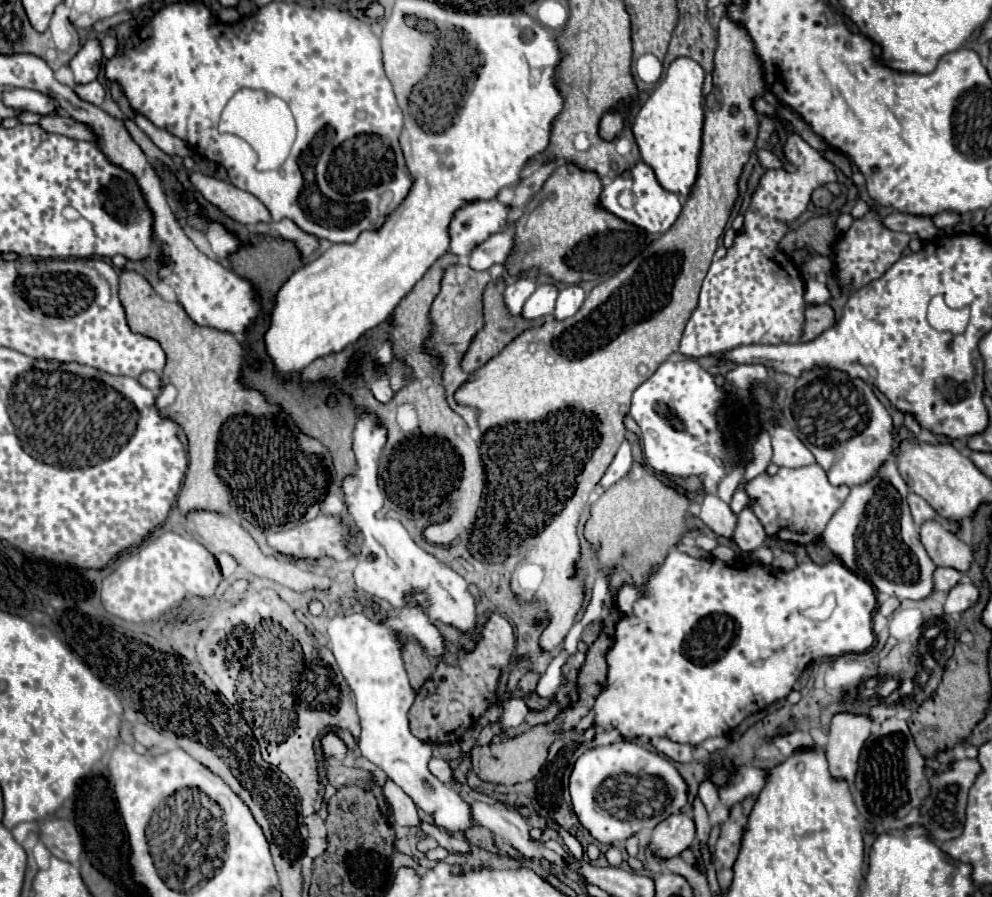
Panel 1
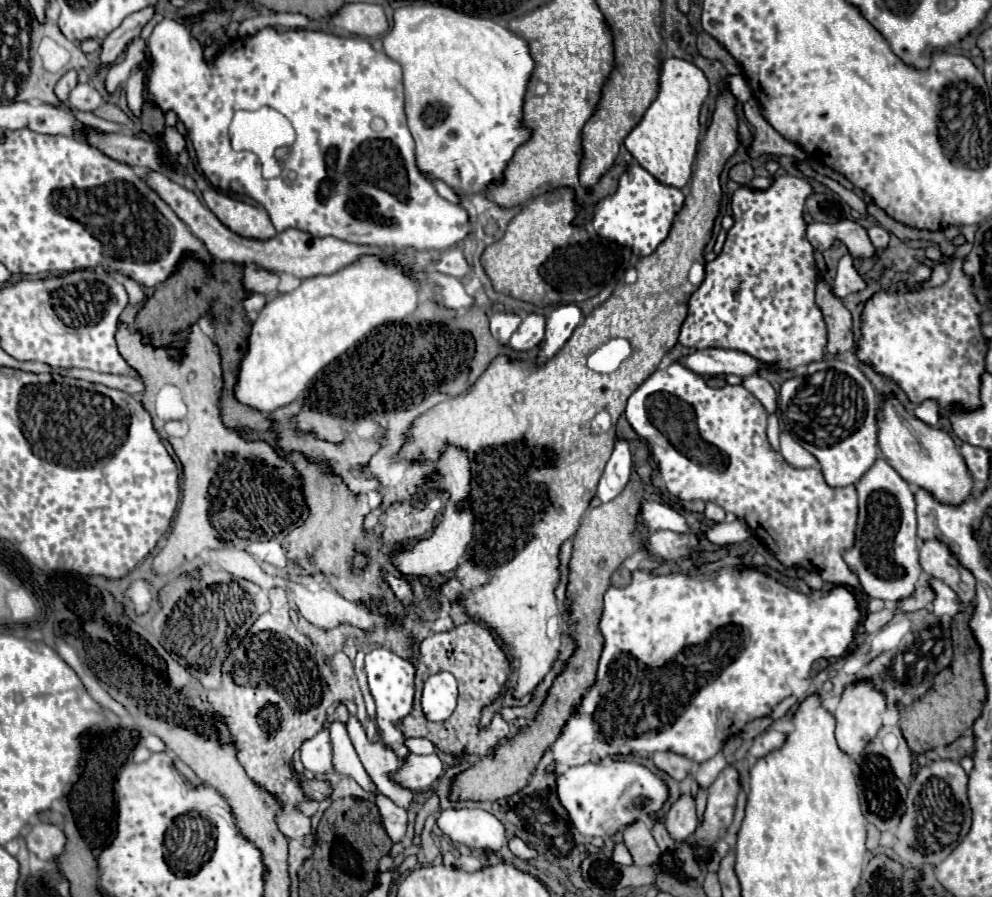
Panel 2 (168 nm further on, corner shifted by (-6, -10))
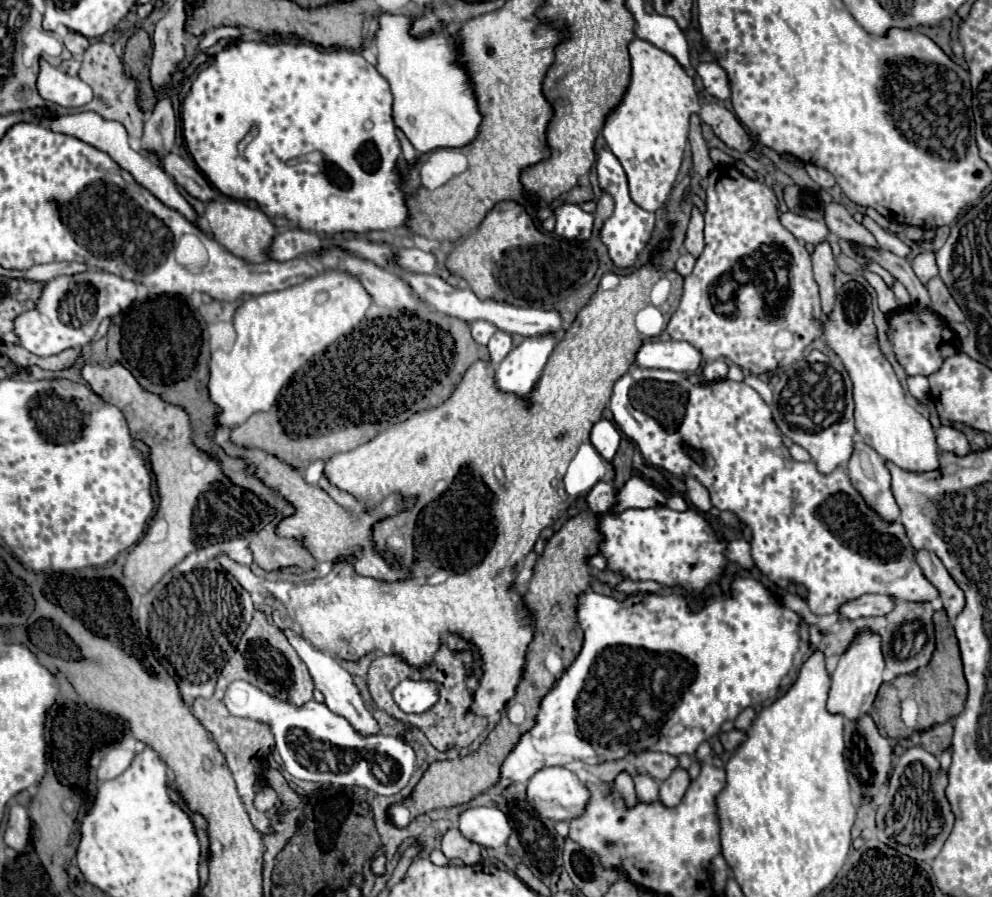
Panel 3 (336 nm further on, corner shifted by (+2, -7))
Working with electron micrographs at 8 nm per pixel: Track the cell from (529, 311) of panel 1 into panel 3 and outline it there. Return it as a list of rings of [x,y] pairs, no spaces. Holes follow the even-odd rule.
[[[496,331],[494,337],[488,343],[488,353],[490,353],[490,363],[496,365],[504,359],[504,355],[508,355],[508,351],[512,349],[512,337],[504,331]]]

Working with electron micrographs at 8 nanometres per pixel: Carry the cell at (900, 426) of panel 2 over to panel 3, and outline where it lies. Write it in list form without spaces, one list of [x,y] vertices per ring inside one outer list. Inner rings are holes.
[[[848,281],[836,293],[836,303],[830,315],[822,319],[822,333],[826,345],[842,359],[854,393],[854,419],[856,433],[868,443],[880,457],[904,467],[906,471],[932,471],[938,465],[936,435],[930,421],[906,403],[904,389],[890,365],[880,351],[876,339],[876,325],[872,313],[870,293],[856,281]]]

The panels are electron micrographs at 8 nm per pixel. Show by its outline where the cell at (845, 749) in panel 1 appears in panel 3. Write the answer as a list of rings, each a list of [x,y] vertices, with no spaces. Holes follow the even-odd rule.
[[[870,629],[858,631],[854,639],[850,641],[848,649],[842,653],[836,671],[832,673],[832,687],[828,693],[828,711],[842,713],[848,719],[858,719],[860,715],[870,713],[876,691],[880,683],[884,681],[882,671],[884,671],[884,657],[880,647],[880,635]]]

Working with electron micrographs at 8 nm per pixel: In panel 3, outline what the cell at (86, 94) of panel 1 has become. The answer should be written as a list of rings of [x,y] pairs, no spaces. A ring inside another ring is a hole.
[[[40,59],[36,89],[42,99],[62,107],[82,107],[92,101],[92,89],[80,77],[66,75],[46,59]]]

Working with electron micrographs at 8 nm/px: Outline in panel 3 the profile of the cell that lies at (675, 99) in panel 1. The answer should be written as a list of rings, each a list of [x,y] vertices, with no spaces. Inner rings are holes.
[[[632,39],[628,51],[632,61],[630,83],[622,101],[608,113],[602,135],[626,173],[632,201],[646,211],[658,211],[676,181],[688,141],[688,121],[698,111],[700,101],[694,81],[672,55],[642,39]]]

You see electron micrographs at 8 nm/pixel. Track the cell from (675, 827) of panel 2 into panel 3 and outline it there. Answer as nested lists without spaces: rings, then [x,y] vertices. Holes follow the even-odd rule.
[[[676,767],[672,771],[672,775],[666,781],[662,781],[662,785],[660,785],[660,801],[666,807],[674,807],[684,797],[688,785],[690,785],[688,771],[682,769],[682,767]]]

